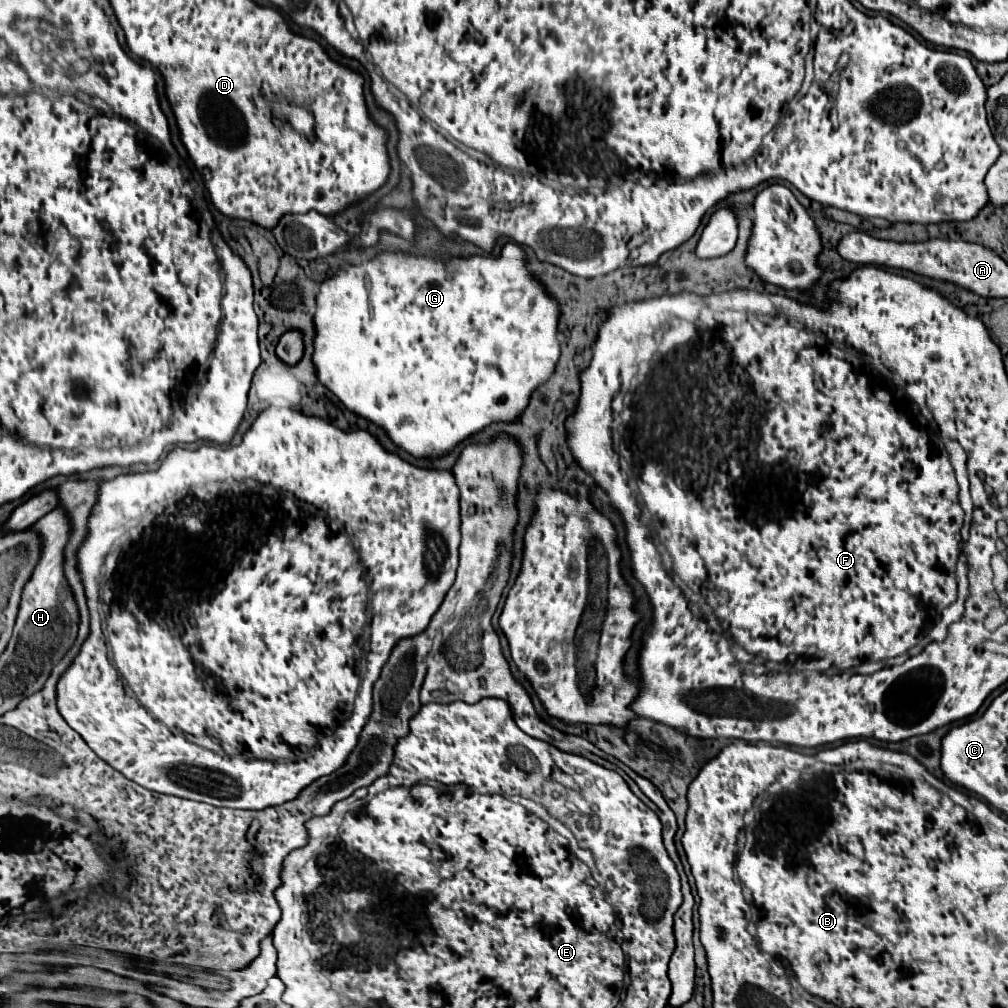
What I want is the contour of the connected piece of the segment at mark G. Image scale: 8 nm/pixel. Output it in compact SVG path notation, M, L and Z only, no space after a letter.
M508 242L502 250L500 258L494 256L472 256L468 260L432 260L432 258L418 258L408 254L380 254L374 260L364 262L362 266L348 266L346 270L338 270L330 280L322 282L318 292L318 308L314 314L316 324L316 338L314 338L314 366L318 370L320 382L334 392L340 402L370 422L382 426L392 442L416 458L422 456L438 456L448 452L458 442L468 438L470 434L482 430L486 424L494 420L514 420L524 412L524 406L534 388L544 384L552 372L554 364L560 356L560 346L556 340L558 332L558 304L552 300L540 282L530 274L524 264L524 252L518 244Z

